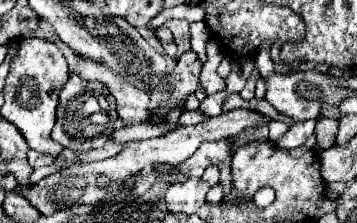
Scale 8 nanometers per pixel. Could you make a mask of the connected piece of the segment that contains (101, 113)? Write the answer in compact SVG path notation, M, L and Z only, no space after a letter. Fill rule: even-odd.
M70 74L70 80L62 88L62 94L60 94L58 120L52 130L52 140L76 154L82 154L82 152L88 152L94 148L102 148L114 130L112 126L114 126L116 118L118 118L116 102L114 102L114 96L110 96L106 86L102 86L100 82L84 82L76 74ZM100 98L104 100L104 108L102 108L102 104L98 104Z

